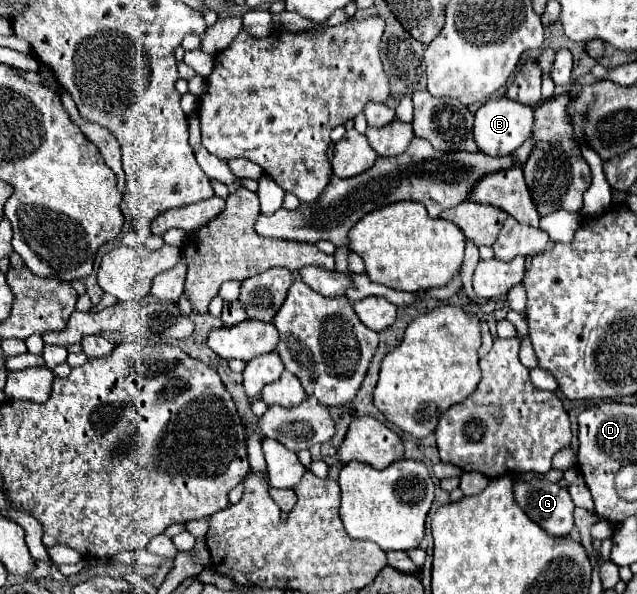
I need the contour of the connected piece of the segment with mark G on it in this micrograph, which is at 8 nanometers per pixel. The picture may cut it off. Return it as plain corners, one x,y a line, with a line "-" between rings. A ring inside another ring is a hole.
515,479
515,499
521,505
521,509
549,535
553,537
567,537
569,531
573,529
573,501
567,493
567,489
559,483
549,483
549,481
531,481
531,483
521,483

